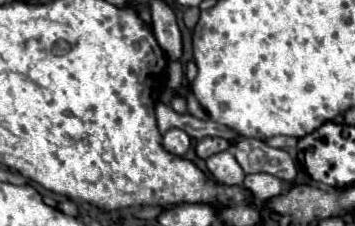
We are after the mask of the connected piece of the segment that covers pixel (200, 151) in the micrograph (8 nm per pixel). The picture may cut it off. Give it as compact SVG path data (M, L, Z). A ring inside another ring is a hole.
M203 138L199 144L197 144L197 156L199 158L209 158L217 152L223 152L223 150L229 150L231 148L231 142L225 140L225 138Z

